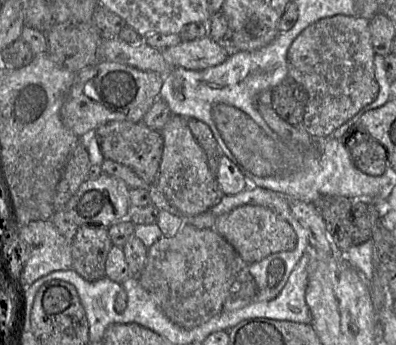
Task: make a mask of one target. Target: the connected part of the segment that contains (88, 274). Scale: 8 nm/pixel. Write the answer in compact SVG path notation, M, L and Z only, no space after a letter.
M79 226L71 240L72 269L87 281L105 277L105 262L111 247L108 228Z

